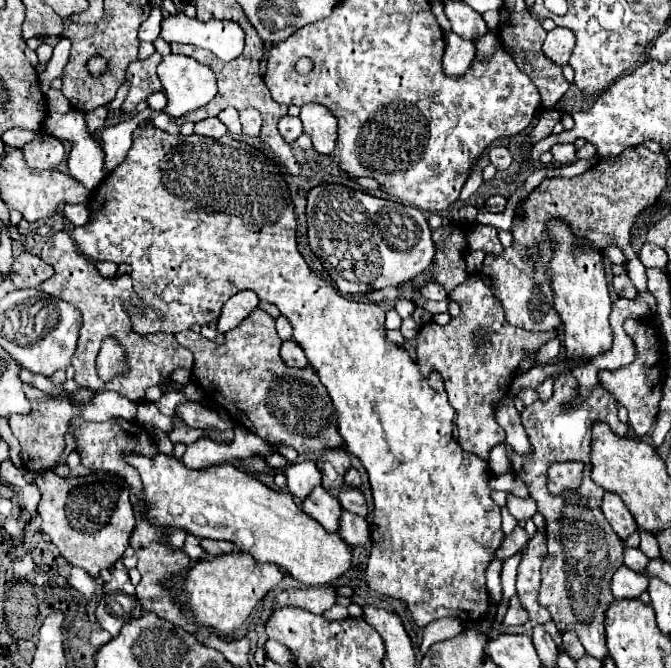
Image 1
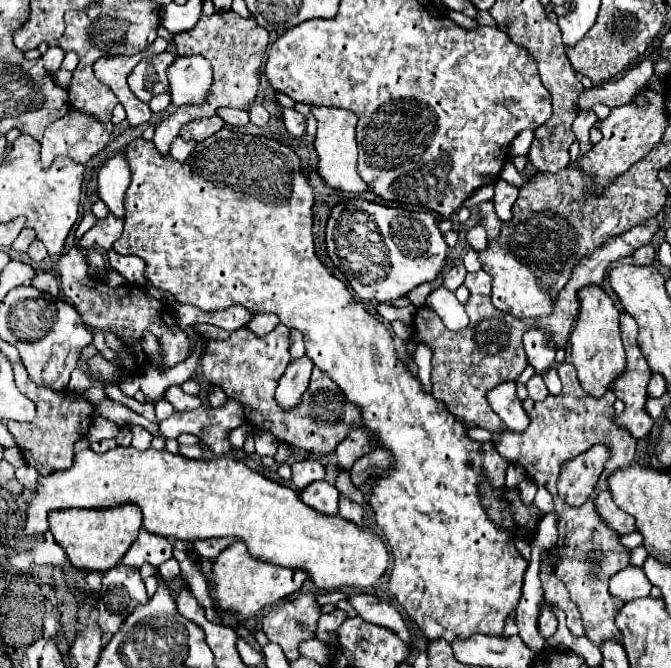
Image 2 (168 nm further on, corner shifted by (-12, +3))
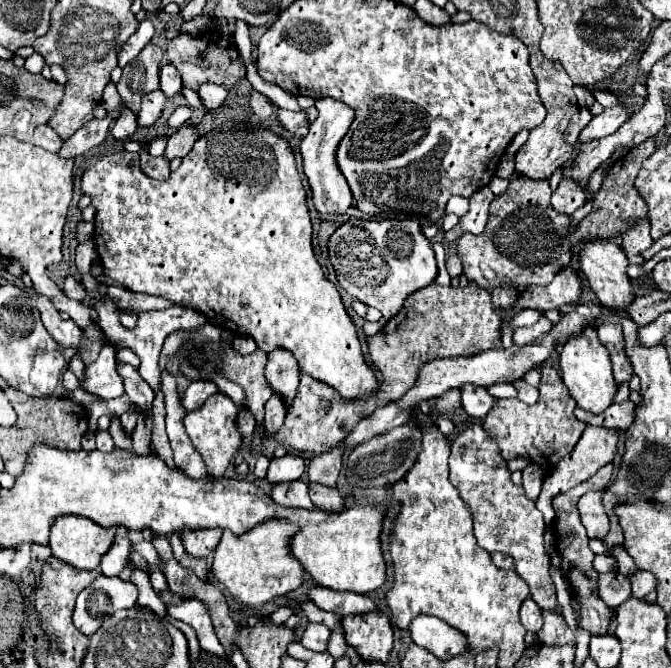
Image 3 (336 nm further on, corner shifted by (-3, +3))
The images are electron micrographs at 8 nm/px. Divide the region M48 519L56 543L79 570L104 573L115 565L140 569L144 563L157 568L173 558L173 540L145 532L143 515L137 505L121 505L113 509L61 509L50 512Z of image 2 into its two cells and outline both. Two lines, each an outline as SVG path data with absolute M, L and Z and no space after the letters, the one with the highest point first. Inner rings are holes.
M128 504L113 509L61 509L50 512L48 519L49 530L74 568L104 573L120 564L138 537L143 515L137 505Z
M141 528L138 537L120 560L120 564L140 569L144 563L149 563L157 568L173 558L172 552L173 540L171 538L147 533L144 528Z

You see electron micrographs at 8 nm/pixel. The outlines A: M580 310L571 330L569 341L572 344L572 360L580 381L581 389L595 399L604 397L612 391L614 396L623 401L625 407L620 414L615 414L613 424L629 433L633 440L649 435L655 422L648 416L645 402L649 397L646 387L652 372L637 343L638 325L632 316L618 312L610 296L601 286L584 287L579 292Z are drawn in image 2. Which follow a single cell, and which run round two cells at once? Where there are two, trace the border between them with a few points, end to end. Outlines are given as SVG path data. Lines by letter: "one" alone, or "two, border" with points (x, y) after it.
A: two, border (620, 312), (618, 316), (619, 335), (624, 349), (625, 368), (614, 382), (612, 390)

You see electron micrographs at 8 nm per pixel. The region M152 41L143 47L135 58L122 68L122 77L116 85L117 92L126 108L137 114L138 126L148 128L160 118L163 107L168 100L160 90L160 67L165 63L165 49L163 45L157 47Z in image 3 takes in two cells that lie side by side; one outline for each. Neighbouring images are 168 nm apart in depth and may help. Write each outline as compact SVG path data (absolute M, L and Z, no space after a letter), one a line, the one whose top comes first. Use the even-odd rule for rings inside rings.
M152 41L143 47L142 51L135 58L122 68L122 77L116 85L117 92L126 108L138 114L142 98L156 90L160 90L160 67L165 63L165 49L163 45L157 47Z
M161 90L147 93L147 95L142 98L137 114L138 126L143 129L153 126L156 120L160 118L160 114L167 100L168 97L166 97Z

